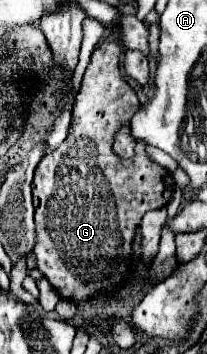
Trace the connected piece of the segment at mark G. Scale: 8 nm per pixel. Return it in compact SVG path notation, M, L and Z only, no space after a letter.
M111 30L111 42L103 42L91 56L85 70L81 90L75 96L73 118L69 136L61 146L49 152L35 170L33 180L33 204L35 204L35 226L37 226L37 246L33 250L37 258L37 268L51 282L61 300L83 304L95 296L111 292L115 286L123 286L129 278L133 264L133 238L145 212L167 206L171 200L175 182L173 176L153 164L145 154L145 144L137 142L135 156L131 160L121 160L113 154L113 136L129 118L139 110L139 100L133 88L123 80L119 70L121 44L117 30Z

